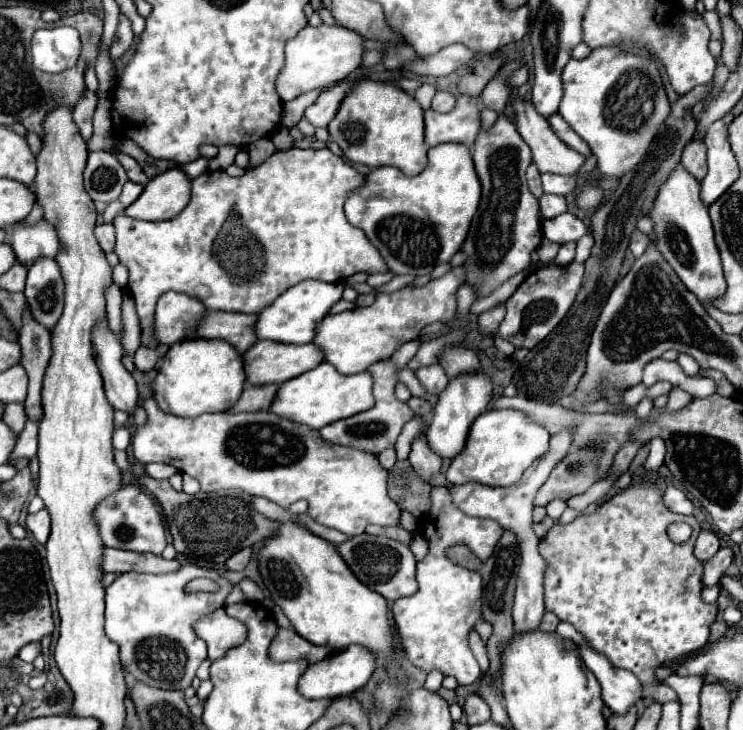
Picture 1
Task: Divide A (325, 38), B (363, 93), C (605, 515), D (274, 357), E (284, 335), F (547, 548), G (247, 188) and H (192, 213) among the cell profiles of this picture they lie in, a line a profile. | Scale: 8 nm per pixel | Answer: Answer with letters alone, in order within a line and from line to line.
A
B
C F
D
E
G H

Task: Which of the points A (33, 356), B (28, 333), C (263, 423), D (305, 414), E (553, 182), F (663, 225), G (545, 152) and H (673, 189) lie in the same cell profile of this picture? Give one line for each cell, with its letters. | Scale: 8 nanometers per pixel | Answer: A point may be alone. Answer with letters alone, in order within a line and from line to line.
A B
C
D
E
F H
G

